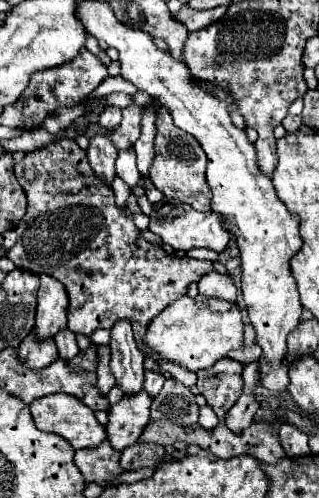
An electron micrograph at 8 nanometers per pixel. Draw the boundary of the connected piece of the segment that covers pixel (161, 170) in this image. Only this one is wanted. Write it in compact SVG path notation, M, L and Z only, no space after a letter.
M160 111L158 133L154 141L154 161L150 165L150 181L168 197L192 205L196 211L210 211L210 187L206 185L206 163L200 143L188 133L174 127L168 111Z

